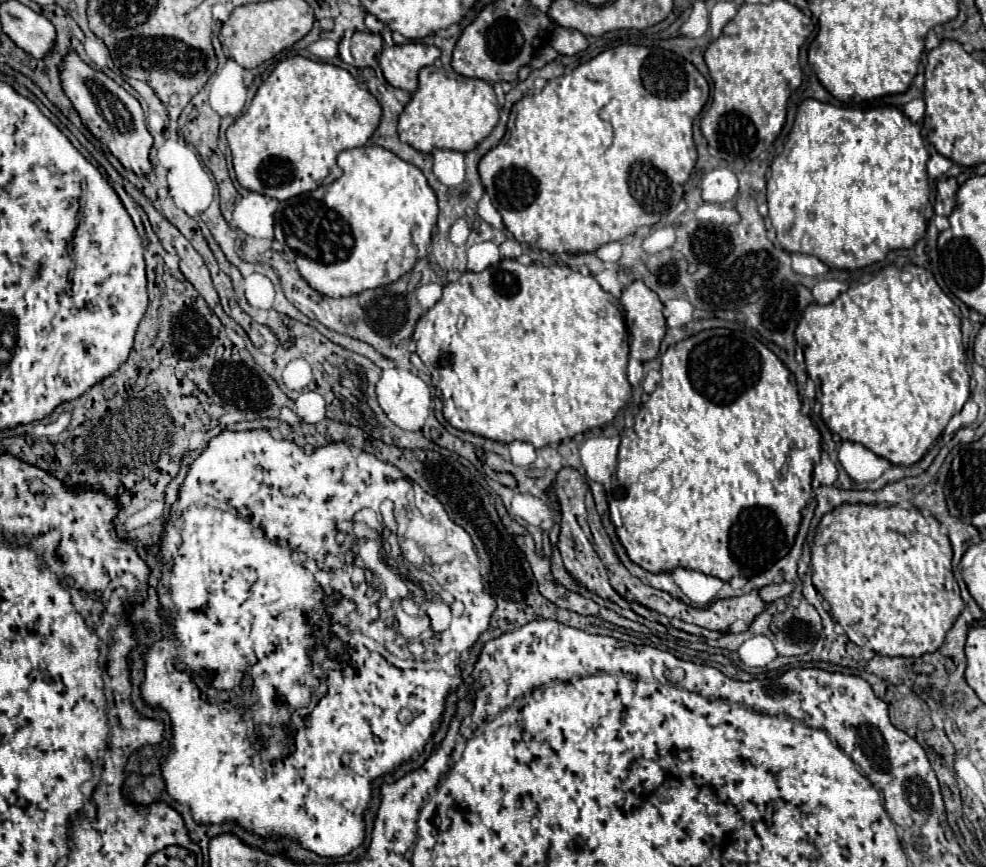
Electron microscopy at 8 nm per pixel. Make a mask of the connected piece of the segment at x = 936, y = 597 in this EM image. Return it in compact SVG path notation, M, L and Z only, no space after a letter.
M841 505L835 511L823 515L819 533L815 537L813 549L811 549L811 571L813 571L813 585L823 595L823 599L829 603L831 615L837 619L837 623L845 629L845 635L855 643L869 647L871 651L887 657L921 657L923 653L937 651L943 641L945 633L951 629L959 613L963 611L963 601L959 595L959 585L951 573L953 549L949 543L949 537L941 531L941 525L935 517L923 515L919 509L901 509L901 507L877 507L877 505Z

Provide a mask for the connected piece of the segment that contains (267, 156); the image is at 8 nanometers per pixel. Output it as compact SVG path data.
M289 57L263 81L243 117L235 119L235 123L227 129L237 181L249 191L257 191L279 201L313 191L319 185L333 183L341 175L337 155L345 149L363 147L377 129L379 119L381 107L377 99L367 89L361 89L349 71L307 57Z

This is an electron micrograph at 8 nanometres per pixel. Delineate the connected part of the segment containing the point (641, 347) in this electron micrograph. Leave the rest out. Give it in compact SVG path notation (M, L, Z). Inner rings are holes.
M633 281L623 289L619 301L625 307L631 357L639 361L655 359L667 331L665 317L661 313L663 303L659 301L657 293L651 291L643 281Z

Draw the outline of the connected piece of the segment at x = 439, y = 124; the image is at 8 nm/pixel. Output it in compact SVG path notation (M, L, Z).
M429 65L419 73L419 87L399 115L397 131L403 143L409 143L423 153L431 153L433 149L467 153L491 135L497 121L497 97L487 81L463 77L455 71Z

